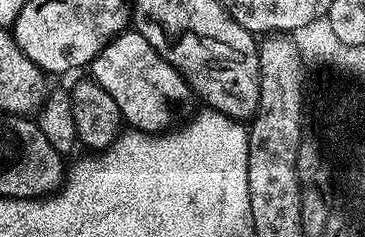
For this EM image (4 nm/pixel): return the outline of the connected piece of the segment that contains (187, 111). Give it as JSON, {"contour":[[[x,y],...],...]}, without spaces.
{"contour":[[[125,30],[113,38],[92,60],[90,76],[118,102],[121,117],[127,123],[129,120],[132,123],[129,125],[137,132],[163,134],[173,126],[183,125],[186,118],[193,115],[191,84],[138,31]]]}

